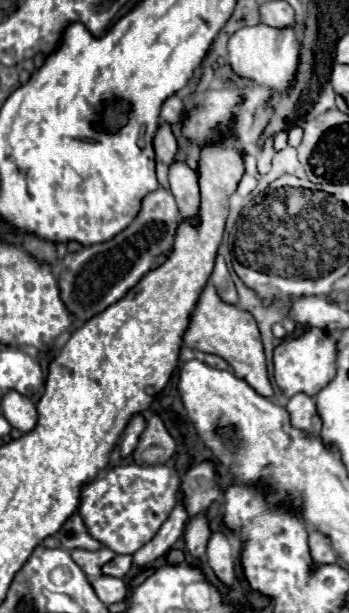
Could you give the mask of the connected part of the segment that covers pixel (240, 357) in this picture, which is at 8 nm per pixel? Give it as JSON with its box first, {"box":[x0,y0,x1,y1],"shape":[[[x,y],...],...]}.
{"box":[184,282,272,396],"shape":[[[212,282],[204,286],[196,302],[196,308],[190,314],[190,324],[184,334],[184,344],[198,352],[212,352],[216,356],[222,356],[232,366],[236,376],[244,378],[258,394],[272,396],[272,386],[270,386],[268,372],[266,372],[260,332],[258,332],[258,326],[254,324],[254,318],[236,306],[222,304],[222,300],[218,300],[218,294]]]}

